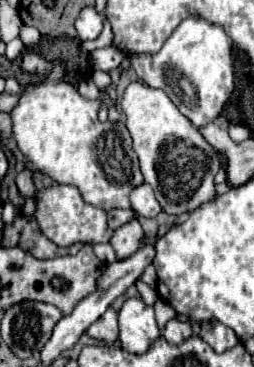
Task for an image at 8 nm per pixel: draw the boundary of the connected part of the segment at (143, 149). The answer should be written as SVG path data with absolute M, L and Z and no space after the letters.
M133 82L123 94L121 108L127 116L125 124L133 138L133 148L139 156L145 182L155 190L163 212L179 216L197 210L205 202L217 200L213 178L221 168L219 154L177 110L163 90L153 90L141 82Z

